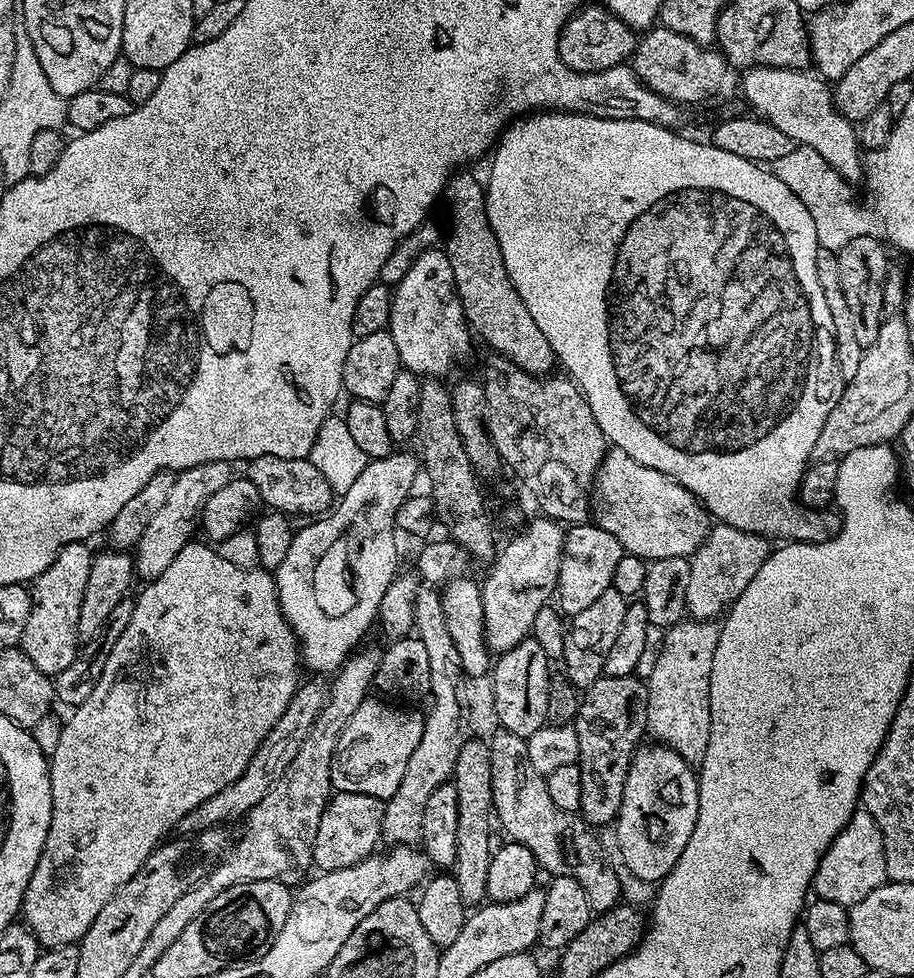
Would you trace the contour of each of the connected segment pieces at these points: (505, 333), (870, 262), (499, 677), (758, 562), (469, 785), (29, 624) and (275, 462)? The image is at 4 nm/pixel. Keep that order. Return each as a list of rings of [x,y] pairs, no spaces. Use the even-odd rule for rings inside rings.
[[[458,170],[447,180],[442,202],[446,204],[451,224],[446,232],[444,251],[469,327],[480,334],[497,355],[506,357],[520,369],[537,378],[549,375],[555,369],[557,358],[506,272],[497,236],[485,212],[483,185],[479,185],[468,170]]]
[[[859,236],[850,238],[850,242],[846,242],[846,246],[842,246],[836,253],[838,278],[842,278],[842,294],[846,294],[854,334],[858,338],[858,346],[862,349],[874,346],[878,338],[878,330],[884,324],[882,318],[883,284],[886,282],[890,262],[883,247],[885,248],[885,245],[877,237]]]
[[[531,638],[523,640],[509,652],[499,653],[497,662],[490,672],[492,680],[492,704],[496,707],[499,727],[510,734],[527,737],[546,723],[546,700],[550,661],[546,650]]]
[[[713,523],[708,530],[708,537],[698,546],[698,550],[690,557],[690,586],[686,586],[686,612],[689,617],[715,621],[732,603],[750,586],[750,578],[762,570],[762,562],[766,562],[770,551],[769,541],[756,532],[743,532],[729,524]]]
[[[470,738],[462,746],[456,763],[454,783],[458,790],[458,854],[454,875],[465,905],[476,906],[488,895],[486,874],[490,874],[492,861],[489,839],[494,831],[490,754],[488,745],[483,739],[480,741]]]
[[[77,542],[67,544],[64,548],[59,549],[54,562],[50,562],[46,566],[44,573],[36,577],[30,588],[32,609],[30,618],[26,618],[26,630],[22,634],[19,647],[26,654],[26,658],[30,658],[30,662],[34,662],[34,666],[38,666],[38,670],[42,670],[42,674],[53,678],[62,670],[66,670],[66,666],[70,666],[70,662],[74,662],[80,644],[78,614],[82,611],[82,593],[86,591],[86,581],[90,578],[90,566],[94,555],[93,549],[88,549],[88,546],[87,543]]]
[[[255,456],[247,461],[246,479],[254,482],[261,501],[273,512],[283,512],[289,517],[304,515],[304,518],[316,518],[327,513],[334,504],[334,493],[330,482],[322,478],[322,470],[314,466],[311,460],[278,458],[277,456]]]

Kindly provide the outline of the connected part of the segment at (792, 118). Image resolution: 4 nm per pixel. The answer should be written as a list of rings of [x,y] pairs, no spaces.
[[[750,68],[743,76],[744,96],[755,115],[778,126],[797,145],[818,150],[846,182],[861,179],[862,149],[857,129],[833,104],[833,89],[819,75],[799,68]]]

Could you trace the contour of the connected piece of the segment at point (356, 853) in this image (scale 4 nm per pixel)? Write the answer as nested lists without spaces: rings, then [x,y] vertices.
[[[336,792],[331,797],[322,814],[322,822],[318,822],[318,838],[314,838],[313,865],[321,873],[333,872],[354,866],[377,851],[376,843],[381,843],[382,818],[384,817],[385,801],[374,798],[370,794],[354,794],[353,792]]]

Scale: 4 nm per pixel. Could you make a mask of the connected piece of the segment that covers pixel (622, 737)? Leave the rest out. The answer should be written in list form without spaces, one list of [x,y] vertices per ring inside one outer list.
[[[635,674],[630,676],[602,675],[583,693],[580,713],[575,721],[578,734],[579,766],[582,774],[582,802],[579,815],[589,826],[608,826],[620,815],[622,790],[626,786],[626,774],[630,770],[632,754],[638,742],[646,736],[648,728],[648,690],[643,679]]]

